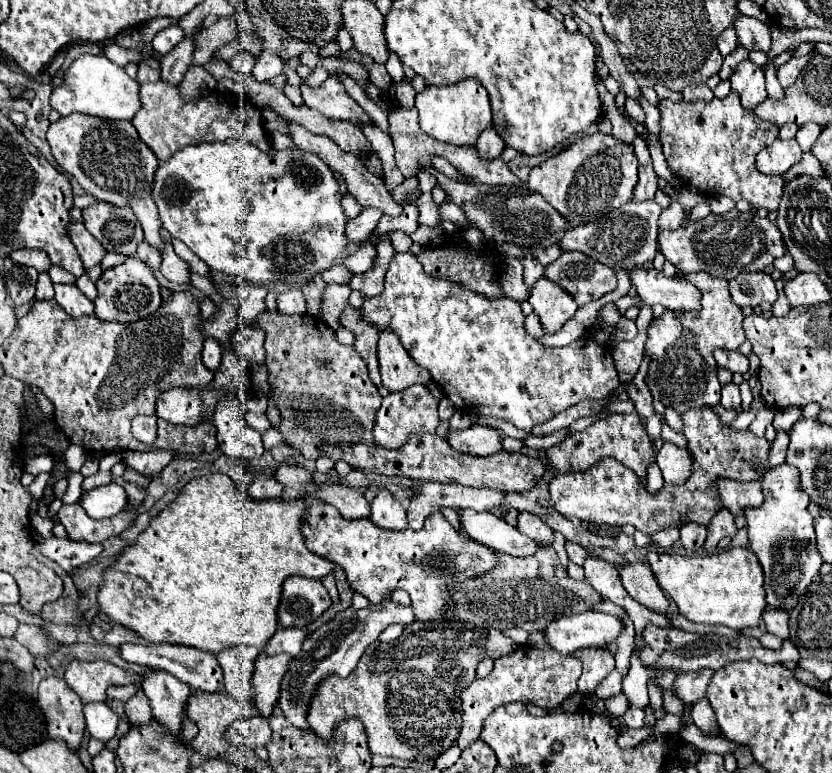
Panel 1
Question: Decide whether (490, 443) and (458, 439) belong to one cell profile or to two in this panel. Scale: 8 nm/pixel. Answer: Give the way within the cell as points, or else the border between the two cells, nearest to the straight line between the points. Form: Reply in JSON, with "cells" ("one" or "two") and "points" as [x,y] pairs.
{"cells":"one","points":[[474,440]]}

